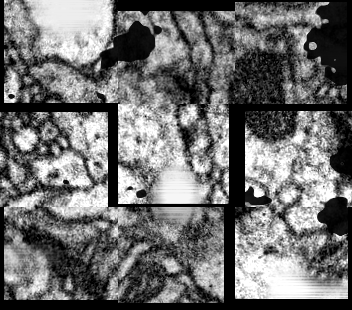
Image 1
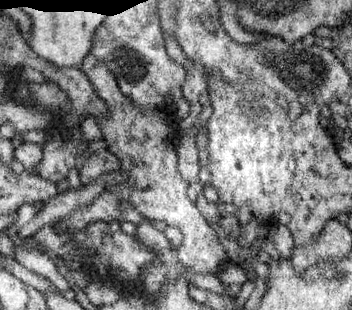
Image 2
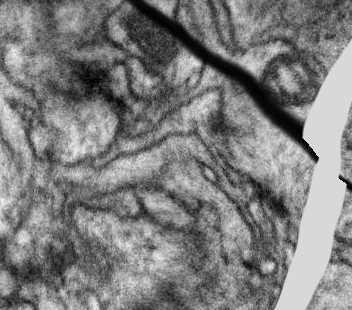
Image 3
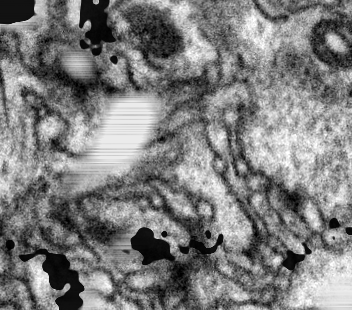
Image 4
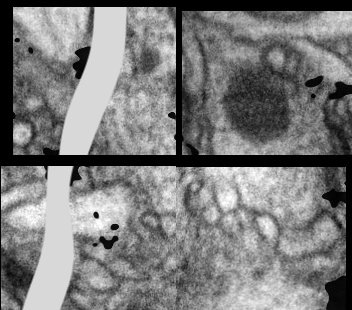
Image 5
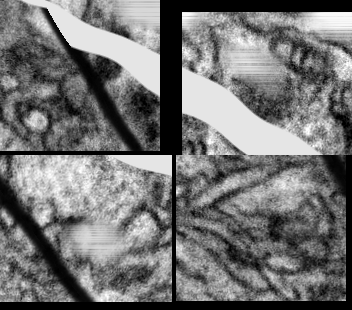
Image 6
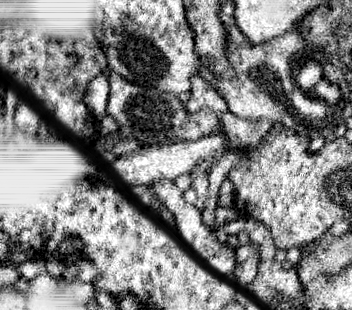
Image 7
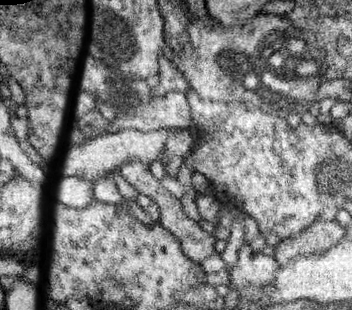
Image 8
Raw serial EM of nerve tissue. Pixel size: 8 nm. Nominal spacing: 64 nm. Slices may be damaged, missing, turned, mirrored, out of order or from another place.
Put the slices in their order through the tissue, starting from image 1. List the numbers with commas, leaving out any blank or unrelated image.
1, 5, 6, 2, 4, 3, 8, 7

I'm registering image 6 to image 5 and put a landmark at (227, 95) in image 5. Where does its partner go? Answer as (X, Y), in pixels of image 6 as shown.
(235, 78)

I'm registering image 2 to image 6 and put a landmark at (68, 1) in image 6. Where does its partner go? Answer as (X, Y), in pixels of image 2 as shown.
(79, 32)

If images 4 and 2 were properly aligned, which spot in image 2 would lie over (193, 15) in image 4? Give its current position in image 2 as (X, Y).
(161, 40)

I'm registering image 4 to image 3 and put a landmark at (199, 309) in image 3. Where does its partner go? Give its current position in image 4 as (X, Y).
(199, 290)

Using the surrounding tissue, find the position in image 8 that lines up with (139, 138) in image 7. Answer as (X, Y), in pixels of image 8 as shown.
(115, 121)

